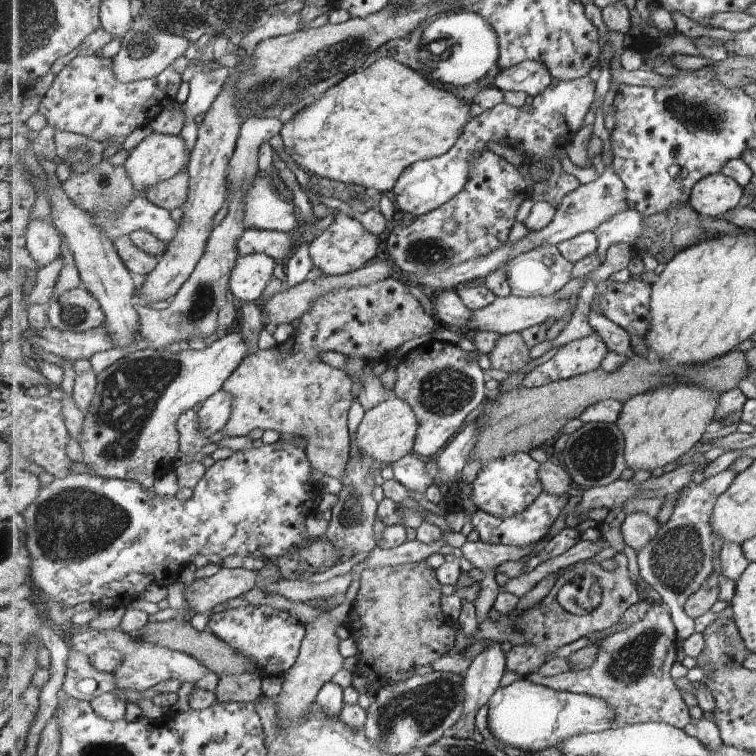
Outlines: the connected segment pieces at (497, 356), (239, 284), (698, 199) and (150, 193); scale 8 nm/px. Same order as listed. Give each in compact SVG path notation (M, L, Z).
M512 333L501 336L494 352L489 355L492 367L504 372L517 372L530 362L529 346L521 334Z
M264 253L241 255L230 279L231 296L238 302L255 302L278 275L279 265L271 256Z
M719 172L705 176L693 190L690 205L701 215L719 217L741 202L744 189L735 178Z
M178 173L174 178L148 189L143 196L167 212L183 208L189 199L190 175Z

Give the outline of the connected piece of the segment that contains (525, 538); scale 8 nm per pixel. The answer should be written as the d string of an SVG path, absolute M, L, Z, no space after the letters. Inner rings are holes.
M545 491L525 512L508 518L495 517L479 509L471 516L471 524L473 530L479 534L480 540L485 543L525 548L525 546L537 544L539 540L543 540L545 536L549 536L549 530L553 528L555 520L557 522L559 514L565 510L566 499L569 497L553 496L553 494Z

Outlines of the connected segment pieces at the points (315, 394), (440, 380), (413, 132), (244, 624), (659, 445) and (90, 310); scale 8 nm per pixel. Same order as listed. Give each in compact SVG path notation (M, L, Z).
M396 276L388 280L353 289L332 291L329 295L318 299L311 310L301 319L290 337L289 344L283 343L273 352L273 360L269 368L261 368L261 352L247 356L245 364L227 380L224 390L234 397L233 413L222 433L229 437L248 436L253 430L262 429L277 431L280 435L291 434L301 436L309 442L309 463L312 468L335 479L343 479L350 458L355 448L351 445L349 432L349 412L353 412L353 404L357 404L359 396L353 396L354 376L348 371L336 370L327 366L319 356L323 352L342 353L348 358L364 359L367 363L386 360L386 356L403 349L406 342L414 337L433 335L438 330L438 321L430 320L421 308L419 300L409 292L401 278Z
M434 339L404 353L399 363L397 385L393 392L412 406L420 422L414 452L433 456L446 447L445 442L467 422L469 414L485 402L488 378L479 362L471 360L465 350L456 344Z
M392 57L379 59L363 71L351 72L343 81L334 85L325 95L293 118L283 121L279 132L284 152L308 173L364 187L370 192L385 193L394 190L401 174L418 161L430 160L451 151L472 120L469 106L453 92L401 64Z
M247 605L223 611L211 618L207 628L233 648L239 649L244 656L252 657L256 662L256 665L252 665L252 670L261 673L262 669L266 669L268 673L283 675L289 673L297 660L300 660L302 643L308 635L305 624L291 618L287 612L265 605Z
M672 384L630 399L624 404L616 423L625 436L627 468L633 472L653 472L690 452L699 444L703 434L713 428L719 396L702 386Z
M79 286L57 297L47 312L49 324L64 332L85 333L100 328L106 322L100 301Z

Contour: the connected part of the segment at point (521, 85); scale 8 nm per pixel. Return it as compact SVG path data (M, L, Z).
M525 61L518 66L503 69L495 77L495 86L505 91L525 92L533 98L542 94L554 77L549 68L538 61Z

